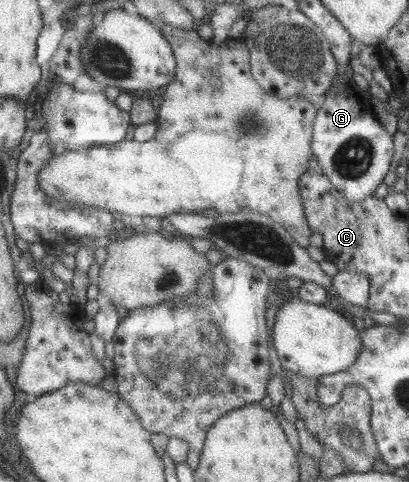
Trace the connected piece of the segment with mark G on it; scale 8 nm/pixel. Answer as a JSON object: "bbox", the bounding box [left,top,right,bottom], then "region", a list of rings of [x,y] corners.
{"bbox":[311,85,392,202],"region":[[[332,85],[326,89],[324,100],[316,108],[312,125],[311,153],[316,158],[320,171],[348,202],[362,202],[382,182],[392,164],[392,136],[382,127],[367,103],[360,96],[352,96],[348,91],[337,91]]]}

